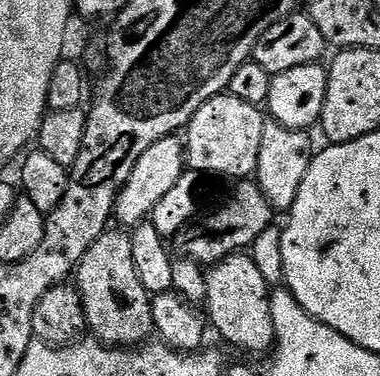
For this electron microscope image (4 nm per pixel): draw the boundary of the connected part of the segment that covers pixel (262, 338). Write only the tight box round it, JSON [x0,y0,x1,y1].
[205,252,276,354]

